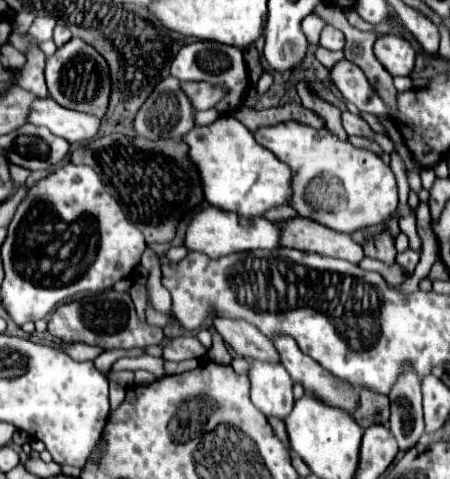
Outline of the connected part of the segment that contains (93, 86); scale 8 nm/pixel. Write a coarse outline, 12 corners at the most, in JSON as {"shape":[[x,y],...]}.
{"shape":[[72,38],[44,76],[60,106],[106,114],[106,60]]}

